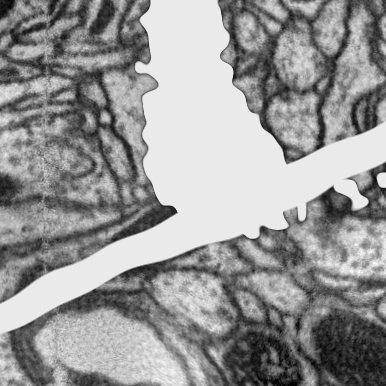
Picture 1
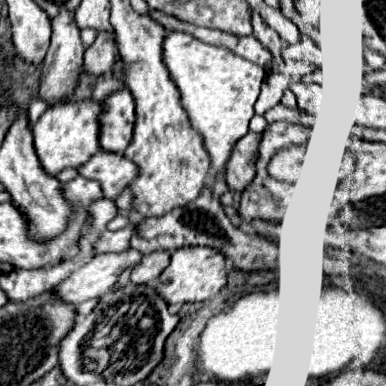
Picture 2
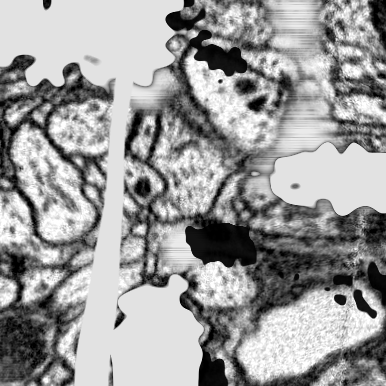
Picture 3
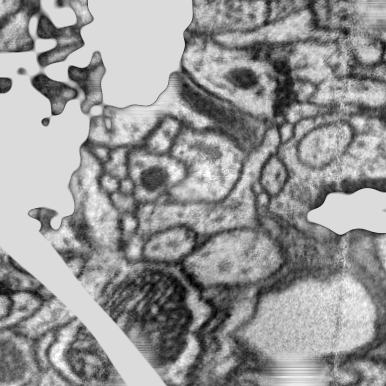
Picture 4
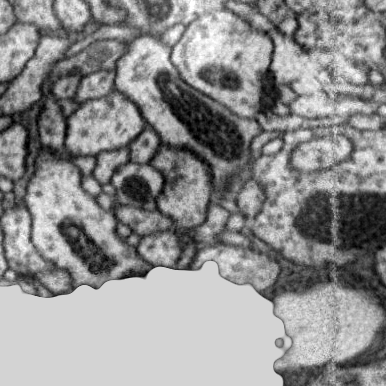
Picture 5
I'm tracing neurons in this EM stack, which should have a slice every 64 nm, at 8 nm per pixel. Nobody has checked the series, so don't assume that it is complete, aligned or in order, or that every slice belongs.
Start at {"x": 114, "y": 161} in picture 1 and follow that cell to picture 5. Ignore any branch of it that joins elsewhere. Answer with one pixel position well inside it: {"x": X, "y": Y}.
{"x": 249, "y": 201}

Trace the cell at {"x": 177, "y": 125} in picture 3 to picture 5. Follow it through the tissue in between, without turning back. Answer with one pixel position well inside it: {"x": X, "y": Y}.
{"x": 187, "y": 192}

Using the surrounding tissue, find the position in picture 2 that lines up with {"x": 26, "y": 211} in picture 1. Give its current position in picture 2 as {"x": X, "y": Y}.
{"x": 359, "y": 226}

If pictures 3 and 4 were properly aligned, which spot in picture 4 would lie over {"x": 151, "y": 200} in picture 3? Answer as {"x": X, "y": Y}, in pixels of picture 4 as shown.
{"x": 158, "y": 187}

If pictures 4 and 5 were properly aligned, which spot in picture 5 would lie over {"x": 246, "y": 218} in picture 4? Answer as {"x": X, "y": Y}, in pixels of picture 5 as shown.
{"x": 224, "y": 236}

